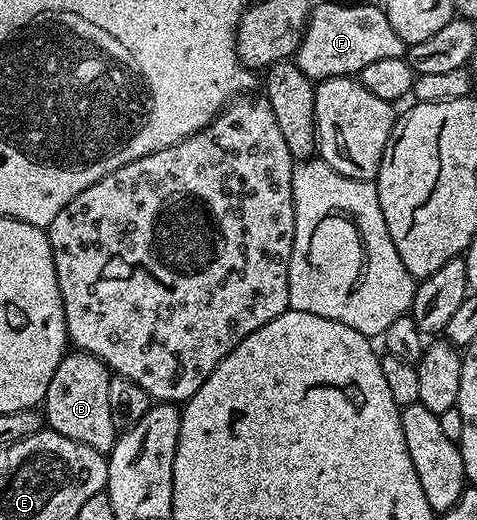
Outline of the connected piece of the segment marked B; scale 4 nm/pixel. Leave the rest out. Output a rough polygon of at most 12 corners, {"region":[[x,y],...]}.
{"region":[[64,354],[46,425],[106,455],[117,431],[107,365]]}

